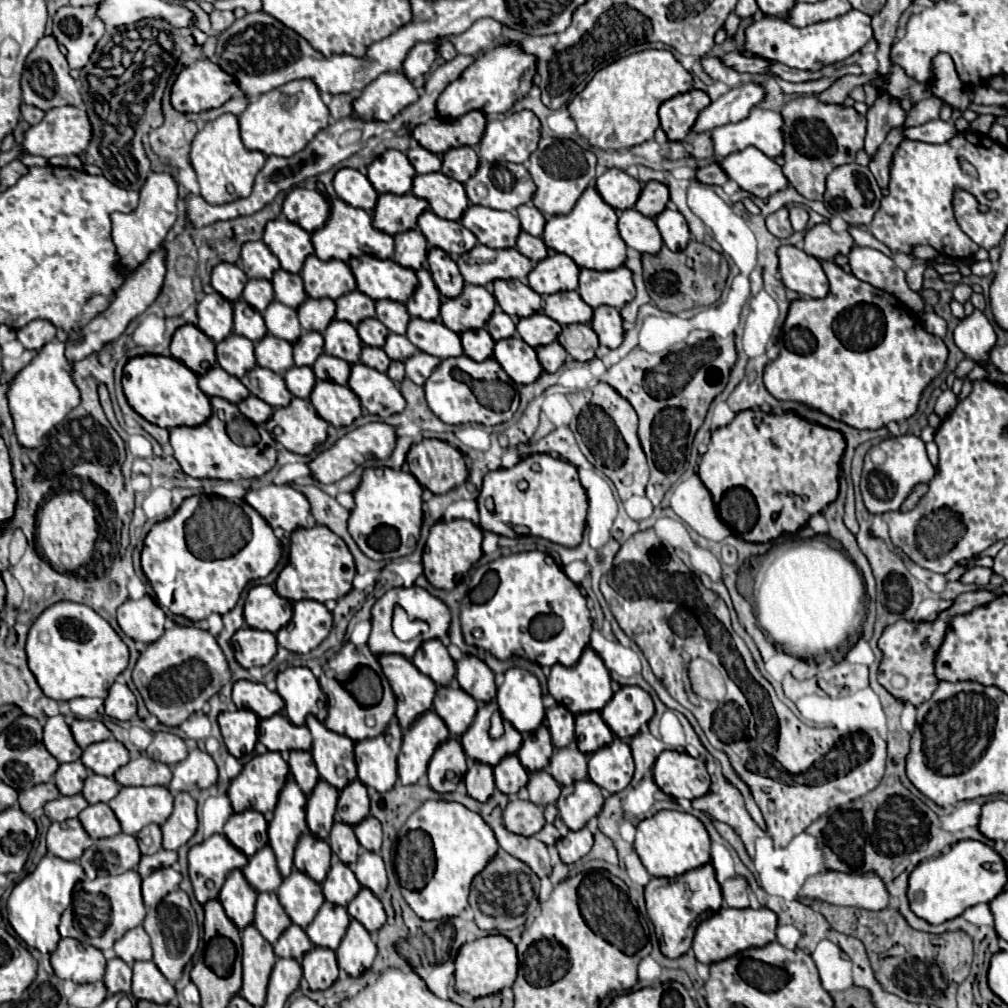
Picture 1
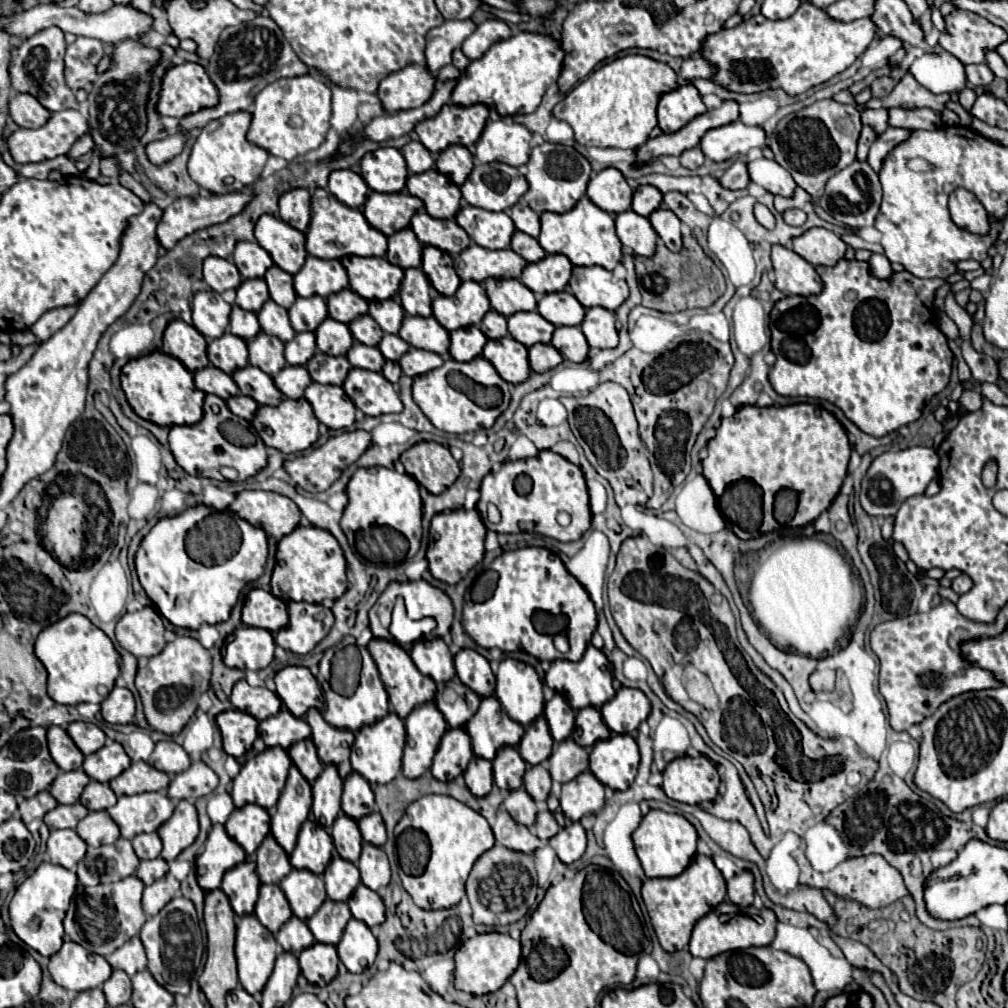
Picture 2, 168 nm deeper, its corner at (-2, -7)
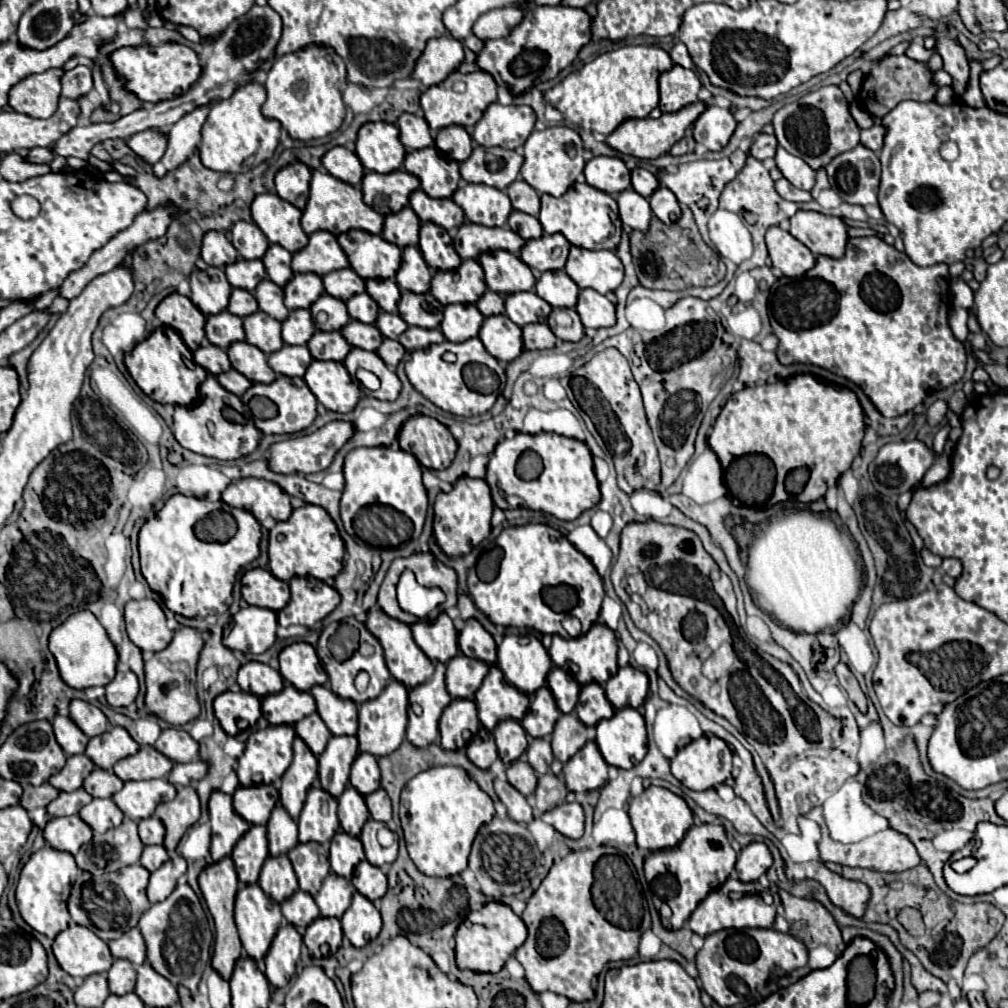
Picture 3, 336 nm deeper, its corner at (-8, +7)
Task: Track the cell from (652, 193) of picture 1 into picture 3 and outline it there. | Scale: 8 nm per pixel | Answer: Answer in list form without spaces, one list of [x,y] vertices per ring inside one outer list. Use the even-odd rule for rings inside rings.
[[[634,168],[632,170],[632,188],[638,194],[642,194],[644,198],[648,198],[658,186],[660,186],[660,182],[652,172],[648,172],[644,168]]]

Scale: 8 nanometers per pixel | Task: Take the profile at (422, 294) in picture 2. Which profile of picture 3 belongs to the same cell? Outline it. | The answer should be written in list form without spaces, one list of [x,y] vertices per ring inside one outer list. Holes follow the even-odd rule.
[[[414,246],[402,248],[402,262],[396,272],[396,284],[400,286],[400,290],[408,290],[408,292],[416,292],[416,294],[428,292],[430,270],[418,248],[414,248]]]

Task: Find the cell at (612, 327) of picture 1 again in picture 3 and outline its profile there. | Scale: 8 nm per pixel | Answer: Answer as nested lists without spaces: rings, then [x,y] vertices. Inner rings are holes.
[[[592,288],[580,290],[578,302],[576,302],[576,312],[586,328],[606,328],[606,326],[616,324],[612,300]]]

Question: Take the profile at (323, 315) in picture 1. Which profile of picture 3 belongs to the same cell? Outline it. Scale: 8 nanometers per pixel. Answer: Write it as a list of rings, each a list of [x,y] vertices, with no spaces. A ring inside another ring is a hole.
[[[294,274],[294,278],[282,290],[288,310],[310,308],[310,304],[324,294],[322,278],[318,274]]]

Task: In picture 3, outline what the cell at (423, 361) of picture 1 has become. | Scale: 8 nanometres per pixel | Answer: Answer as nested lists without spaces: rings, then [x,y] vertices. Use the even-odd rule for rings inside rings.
[[[408,326],[406,334],[400,334],[398,342],[406,348],[406,350],[420,350],[420,348],[426,348],[430,344],[438,344],[438,342],[444,342],[444,334],[438,330],[426,330],[426,328],[420,328],[420,326]]]

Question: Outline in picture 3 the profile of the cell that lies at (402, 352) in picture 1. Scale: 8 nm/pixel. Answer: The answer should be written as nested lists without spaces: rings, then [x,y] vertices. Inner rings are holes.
[[[378,312],[376,328],[382,332],[382,336],[396,340],[396,338],[398,338],[406,328],[408,328],[408,324],[400,318],[400,314],[386,314],[386,312]]]

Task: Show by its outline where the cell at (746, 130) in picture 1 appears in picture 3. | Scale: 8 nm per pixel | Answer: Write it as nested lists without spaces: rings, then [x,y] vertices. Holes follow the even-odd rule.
[[[708,106],[692,126],[694,140],[704,144],[708,150],[720,150],[728,144],[732,132],[736,128],[736,120],[728,108]]]

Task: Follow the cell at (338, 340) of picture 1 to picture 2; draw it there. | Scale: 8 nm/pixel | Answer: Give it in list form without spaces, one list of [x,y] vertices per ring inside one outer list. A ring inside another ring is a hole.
[[[326,318],[316,328],[314,334],[316,334],[318,350],[324,354],[330,354],[330,356],[346,356],[348,348],[352,348],[352,344],[354,344],[350,328],[332,318]]]

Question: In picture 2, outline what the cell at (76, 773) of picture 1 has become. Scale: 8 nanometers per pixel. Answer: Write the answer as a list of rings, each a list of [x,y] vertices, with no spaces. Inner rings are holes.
[[[70,770],[70,772],[60,772],[52,784],[50,794],[60,802],[60,804],[76,804],[82,796],[84,786],[90,782],[88,774],[84,770]]]

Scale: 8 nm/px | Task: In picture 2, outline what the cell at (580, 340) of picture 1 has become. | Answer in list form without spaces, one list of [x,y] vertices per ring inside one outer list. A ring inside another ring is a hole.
[[[560,326],[554,330],[554,336],[550,344],[562,354],[562,358],[582,364],[588,360],[588,342],[586,336],[580,332],[580,328],[570,328],[570,326]]]

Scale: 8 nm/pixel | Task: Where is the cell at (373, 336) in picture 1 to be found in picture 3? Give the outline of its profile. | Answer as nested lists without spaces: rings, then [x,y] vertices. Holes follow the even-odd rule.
[[[364,292],[364,294],[354,294],[354,298],[346,300],[346,308],[350,318],[360,320],[364,324],[374,324],[378,316],[378,304]]]

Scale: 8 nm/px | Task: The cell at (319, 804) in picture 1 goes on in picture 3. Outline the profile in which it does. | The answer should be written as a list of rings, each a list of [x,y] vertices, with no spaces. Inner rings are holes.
[[[332,736],[326,750],[318,756],[318,774],[322,788],[338,798],[348,786],[350,766],[358,756],[358,738]]]

